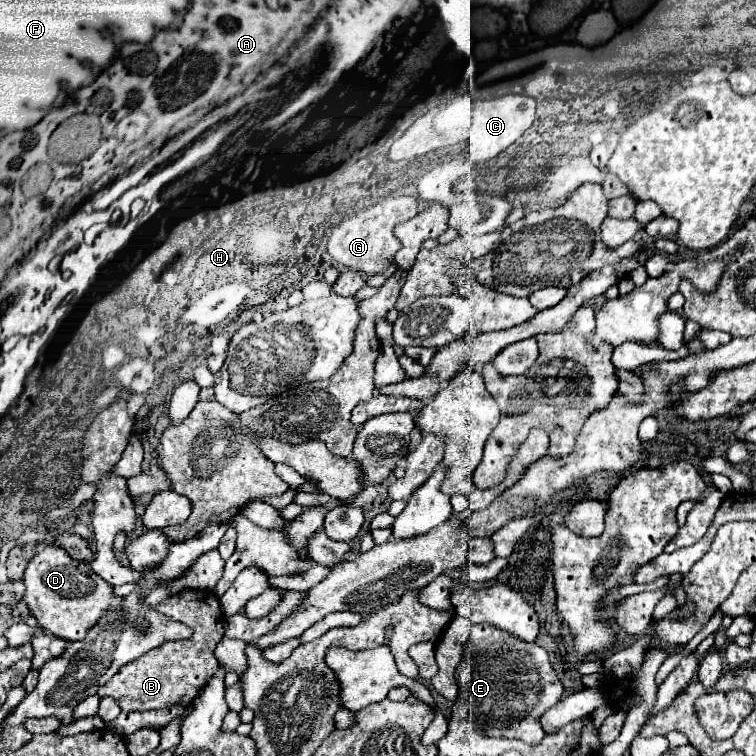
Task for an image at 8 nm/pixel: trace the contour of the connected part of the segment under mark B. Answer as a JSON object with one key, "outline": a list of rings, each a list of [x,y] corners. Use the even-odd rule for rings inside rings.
{"outline":[[[184,590],[168,596],[156,606],[156,612],[166,614],[192,628],[192,636],[184,640],[168,640],[158,648],[146,652],[138,660],[132,660],[116,676],[98,690],[98,696],[114,698],[124,712],[134,710],[154,710],[172,706],[190,706],[200,690],[218,670],[214,656],[216,644],[224,636],[224,614],[220,610],[220,600],[206,590]]]}

